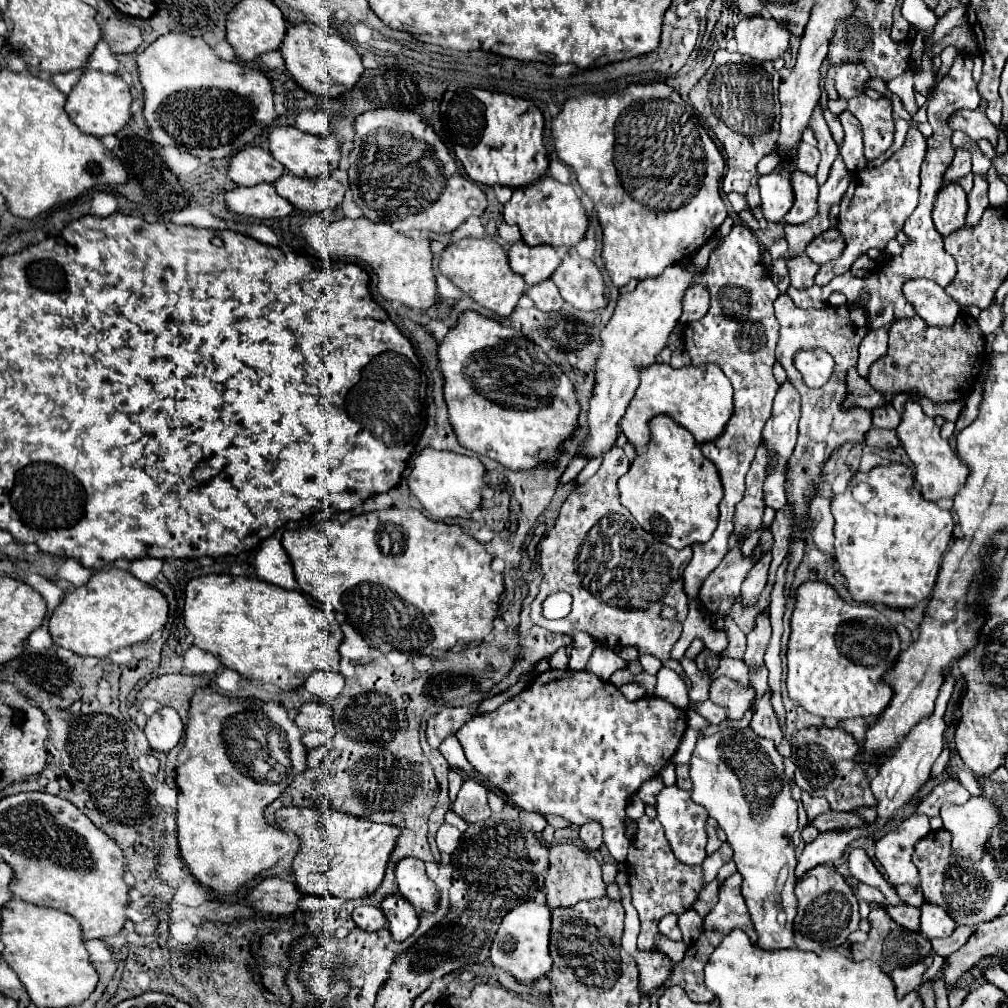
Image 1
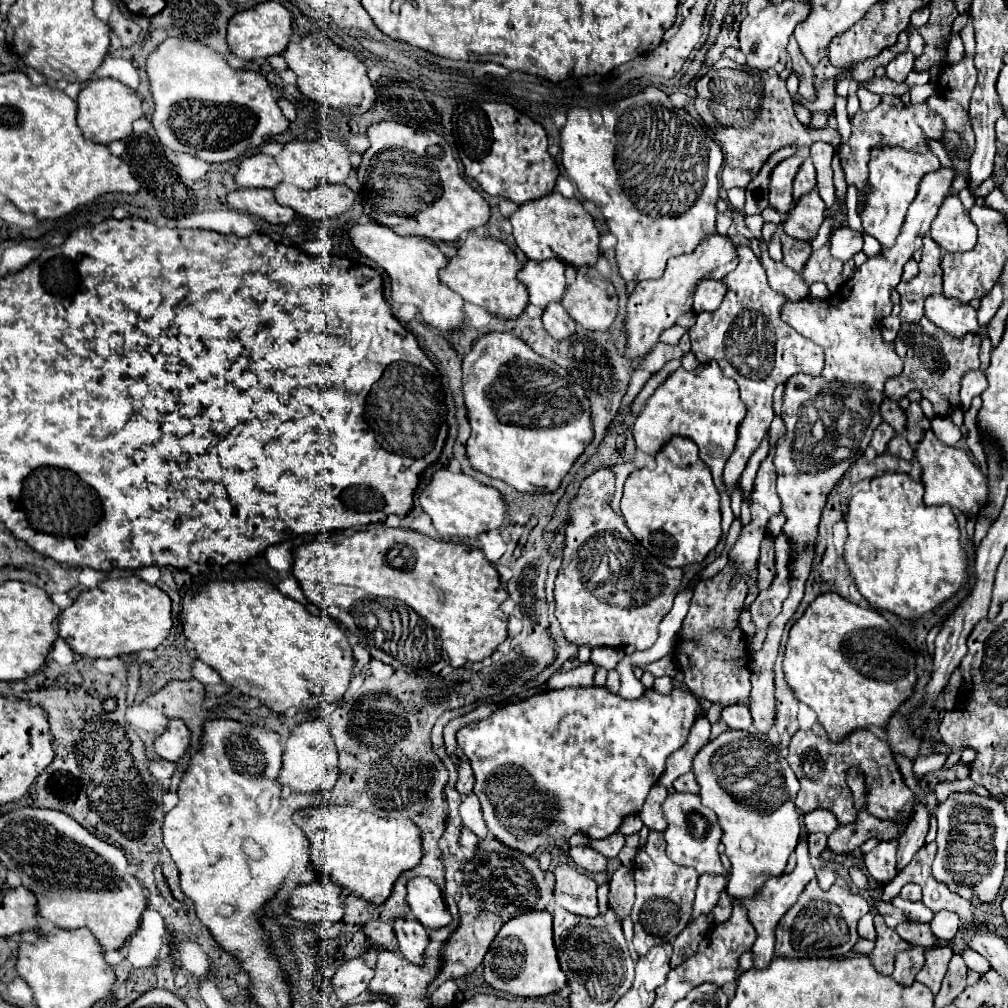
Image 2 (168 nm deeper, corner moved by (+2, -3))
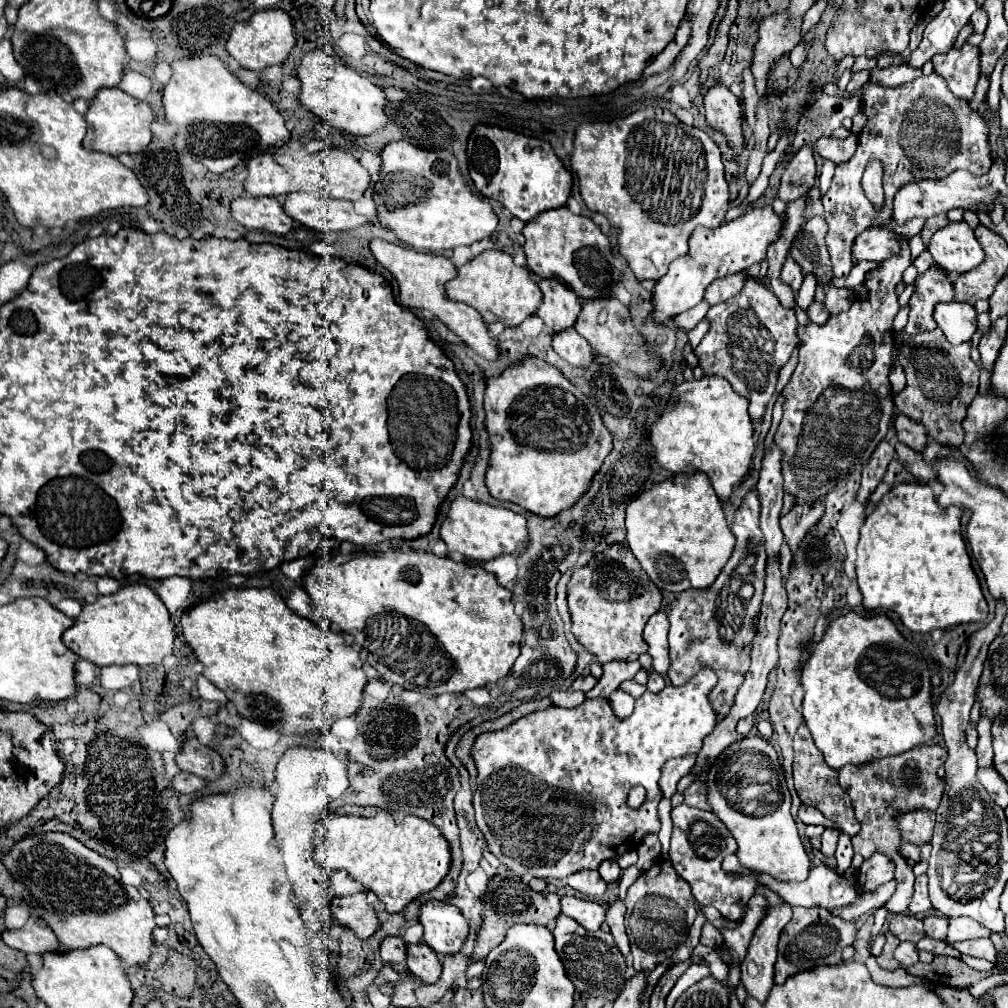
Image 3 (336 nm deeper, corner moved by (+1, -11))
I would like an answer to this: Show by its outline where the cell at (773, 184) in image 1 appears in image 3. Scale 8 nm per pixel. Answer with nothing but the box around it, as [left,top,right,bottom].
[777,146,815,202]

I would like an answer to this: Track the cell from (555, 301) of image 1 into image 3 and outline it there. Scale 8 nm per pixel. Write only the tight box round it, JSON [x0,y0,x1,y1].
[553,328,593,366]

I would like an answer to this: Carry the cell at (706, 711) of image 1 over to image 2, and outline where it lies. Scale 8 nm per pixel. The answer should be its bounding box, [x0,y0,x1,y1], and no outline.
[722,706,752,730]

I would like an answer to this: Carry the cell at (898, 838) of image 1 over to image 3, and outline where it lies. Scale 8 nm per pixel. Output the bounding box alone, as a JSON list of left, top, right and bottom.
[857,854,895,892]

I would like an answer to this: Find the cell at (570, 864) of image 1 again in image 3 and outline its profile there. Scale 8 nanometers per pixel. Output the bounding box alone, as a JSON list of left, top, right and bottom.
[561,896,605,930]

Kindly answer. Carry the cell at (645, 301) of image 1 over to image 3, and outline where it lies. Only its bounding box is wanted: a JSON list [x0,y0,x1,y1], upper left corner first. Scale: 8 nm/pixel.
[649,204,781,324]

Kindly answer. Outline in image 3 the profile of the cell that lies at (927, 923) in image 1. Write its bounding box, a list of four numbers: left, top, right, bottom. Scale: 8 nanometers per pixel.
[947,918,991,944]

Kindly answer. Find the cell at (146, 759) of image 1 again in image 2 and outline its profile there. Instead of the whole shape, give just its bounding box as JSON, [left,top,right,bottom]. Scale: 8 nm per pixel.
[148,758,176,782]

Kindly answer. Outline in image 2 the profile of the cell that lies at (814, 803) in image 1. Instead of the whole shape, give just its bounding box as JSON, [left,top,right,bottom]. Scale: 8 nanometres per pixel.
[804,810,838,836]

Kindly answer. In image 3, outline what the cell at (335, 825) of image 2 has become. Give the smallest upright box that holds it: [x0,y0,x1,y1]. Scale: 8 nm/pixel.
[315,806,451,914]

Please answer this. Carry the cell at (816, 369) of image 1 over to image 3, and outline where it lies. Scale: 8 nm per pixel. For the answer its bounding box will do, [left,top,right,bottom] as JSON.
[695,276,799,430]

